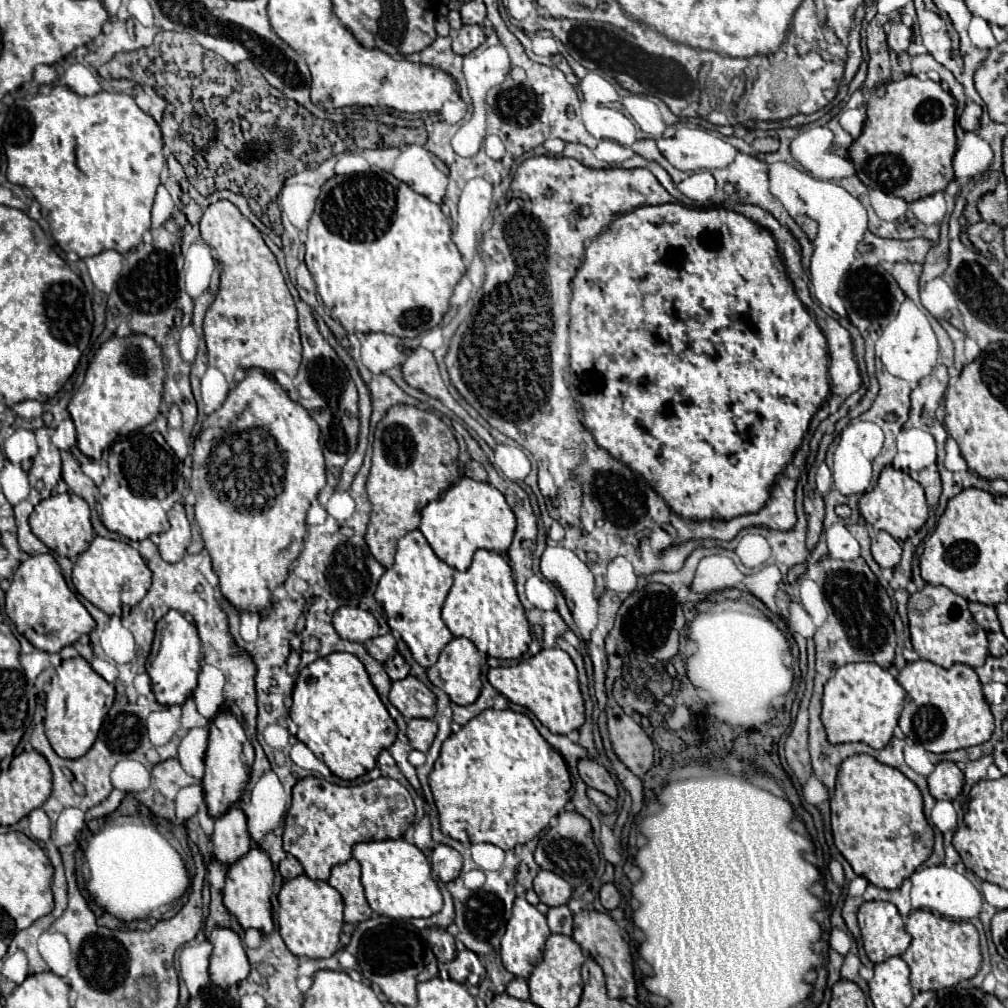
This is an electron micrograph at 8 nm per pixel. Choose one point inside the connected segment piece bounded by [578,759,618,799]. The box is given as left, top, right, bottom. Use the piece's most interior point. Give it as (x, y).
(594, 775)

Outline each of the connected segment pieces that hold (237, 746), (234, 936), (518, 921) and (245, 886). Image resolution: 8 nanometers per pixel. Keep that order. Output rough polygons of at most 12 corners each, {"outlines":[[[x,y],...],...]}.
{"outlines":[[[220,709],[202,777],[208,811],[240,801],[254,763],[242,723]],[[216,927],[210,935],[212,983],[230,989],[250,963],[238,933]],[[524,897],[502,937],[504,967],[528,977],[542,961],[550,929]],[[252,847],[226,873],[224,905],[244,929],[274,929],[274,869]]]}

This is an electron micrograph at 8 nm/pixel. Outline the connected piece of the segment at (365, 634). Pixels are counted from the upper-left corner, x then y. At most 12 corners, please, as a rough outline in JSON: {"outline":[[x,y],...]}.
{"outline":[[340,607],[332,625],[342,639],[376,637],[378,621],[358,607]]}

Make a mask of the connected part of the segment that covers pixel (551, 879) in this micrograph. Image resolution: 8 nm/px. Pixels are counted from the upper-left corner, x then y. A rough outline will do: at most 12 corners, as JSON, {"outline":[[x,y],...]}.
{"outline":[[546,869],[534,877],[534,891],[548,907],[568,903],[568,881]]}

